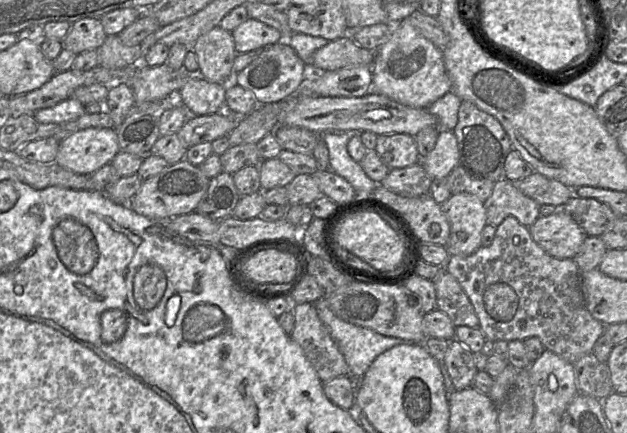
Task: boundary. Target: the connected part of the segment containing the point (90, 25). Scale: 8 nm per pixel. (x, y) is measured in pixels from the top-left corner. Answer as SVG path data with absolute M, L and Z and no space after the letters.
M83 18L71 24L69 32L62 40L62 49L75 54L97 50L105 42L106 37L100 19Z

